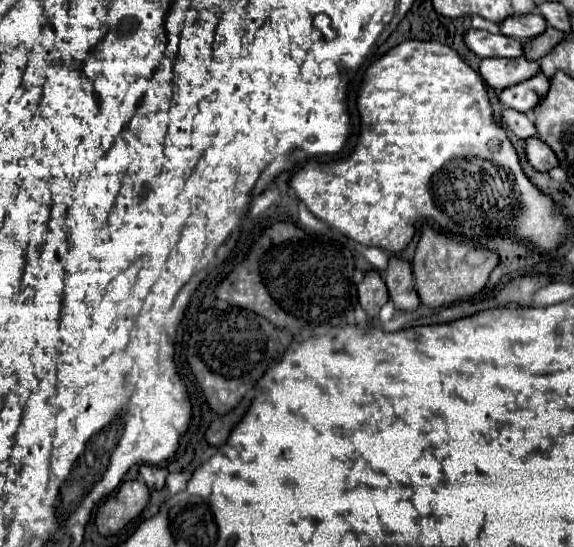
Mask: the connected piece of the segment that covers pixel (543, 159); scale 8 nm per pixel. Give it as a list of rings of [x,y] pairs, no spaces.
[[[538,137],[526,141],[526,157],[536,171],[550,171],[550,169],[558,167],[558,157]]]

